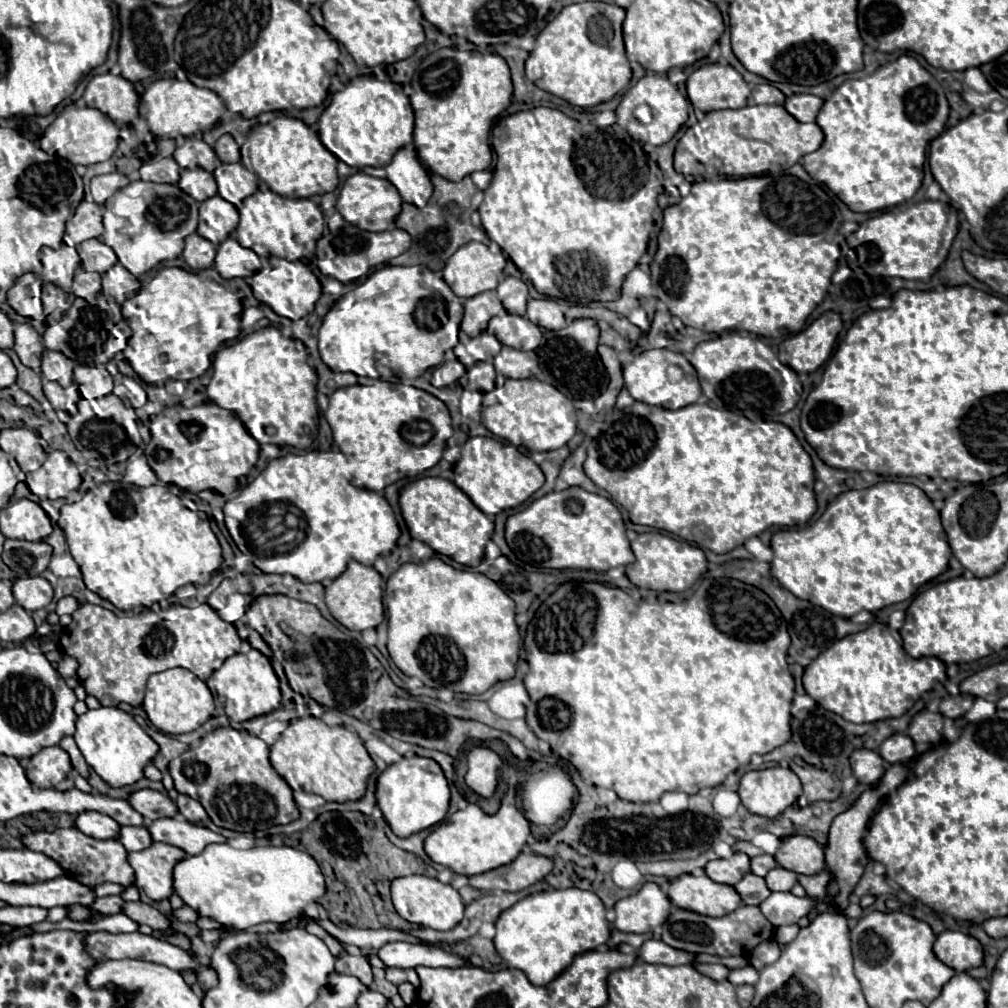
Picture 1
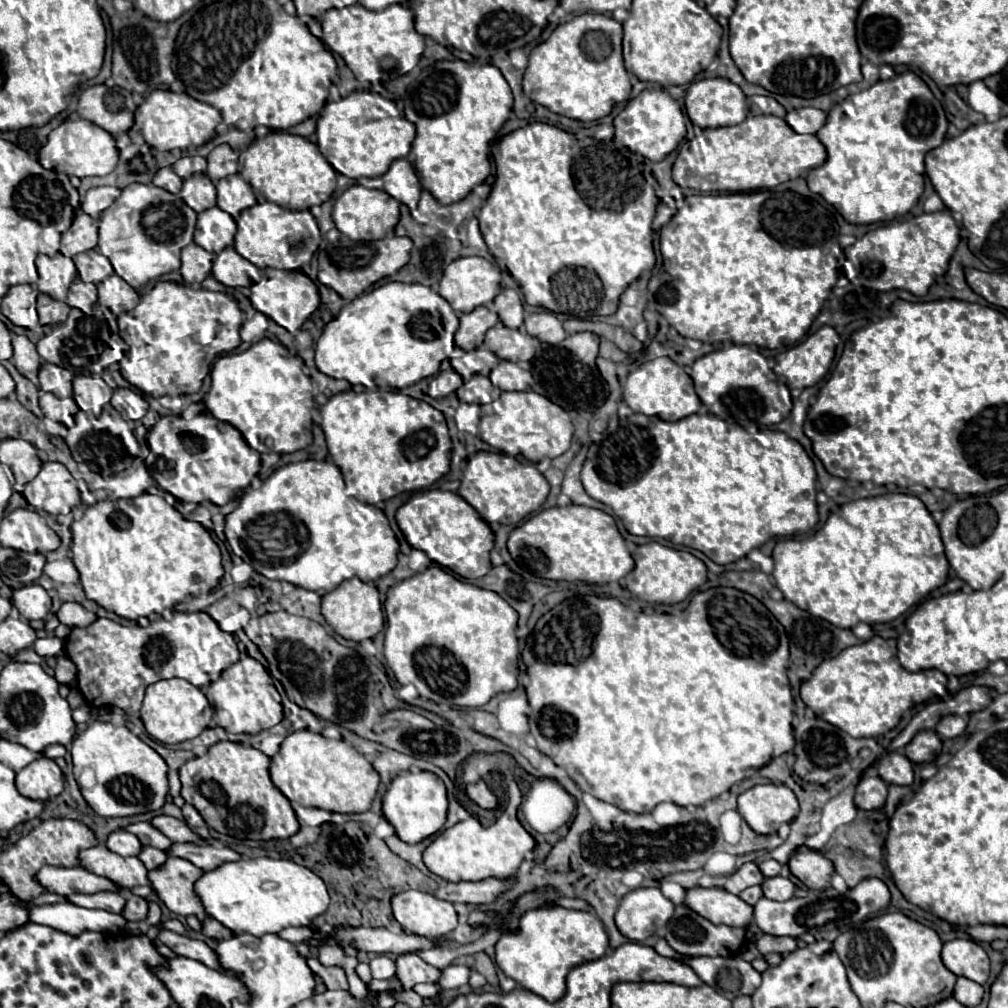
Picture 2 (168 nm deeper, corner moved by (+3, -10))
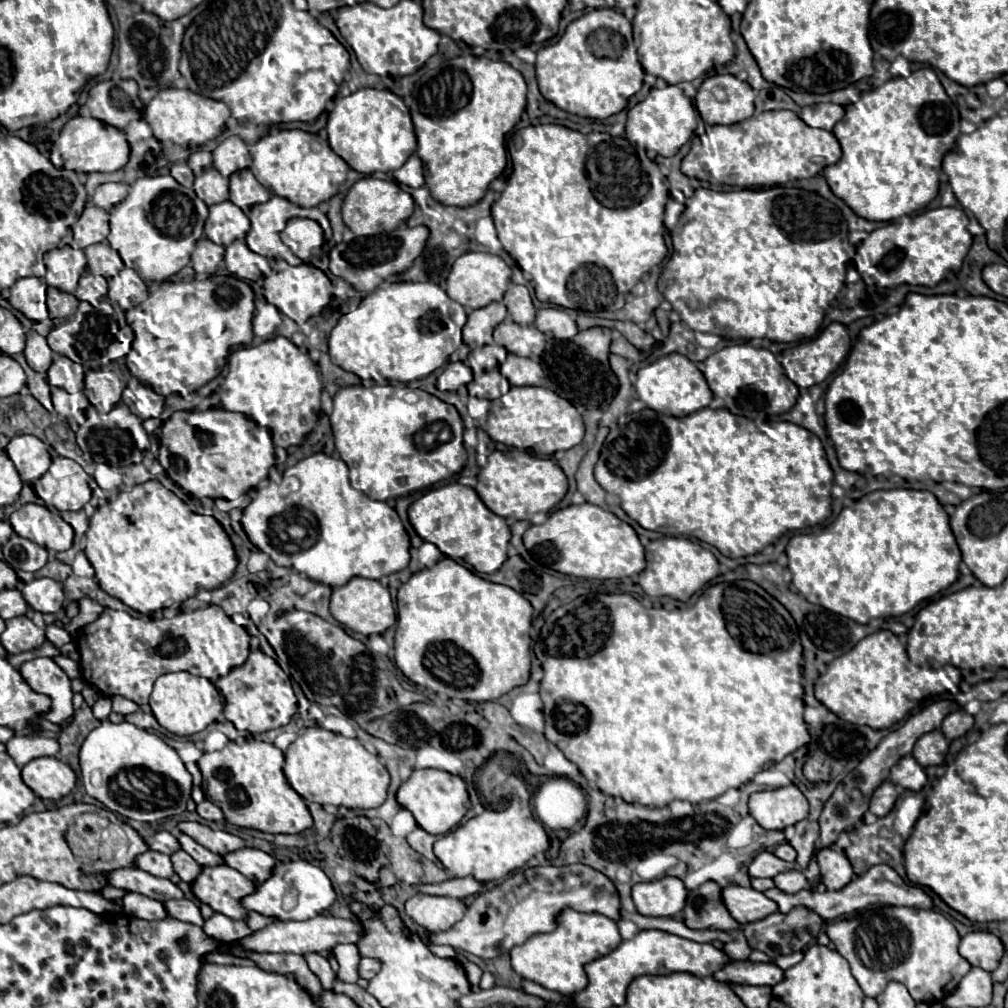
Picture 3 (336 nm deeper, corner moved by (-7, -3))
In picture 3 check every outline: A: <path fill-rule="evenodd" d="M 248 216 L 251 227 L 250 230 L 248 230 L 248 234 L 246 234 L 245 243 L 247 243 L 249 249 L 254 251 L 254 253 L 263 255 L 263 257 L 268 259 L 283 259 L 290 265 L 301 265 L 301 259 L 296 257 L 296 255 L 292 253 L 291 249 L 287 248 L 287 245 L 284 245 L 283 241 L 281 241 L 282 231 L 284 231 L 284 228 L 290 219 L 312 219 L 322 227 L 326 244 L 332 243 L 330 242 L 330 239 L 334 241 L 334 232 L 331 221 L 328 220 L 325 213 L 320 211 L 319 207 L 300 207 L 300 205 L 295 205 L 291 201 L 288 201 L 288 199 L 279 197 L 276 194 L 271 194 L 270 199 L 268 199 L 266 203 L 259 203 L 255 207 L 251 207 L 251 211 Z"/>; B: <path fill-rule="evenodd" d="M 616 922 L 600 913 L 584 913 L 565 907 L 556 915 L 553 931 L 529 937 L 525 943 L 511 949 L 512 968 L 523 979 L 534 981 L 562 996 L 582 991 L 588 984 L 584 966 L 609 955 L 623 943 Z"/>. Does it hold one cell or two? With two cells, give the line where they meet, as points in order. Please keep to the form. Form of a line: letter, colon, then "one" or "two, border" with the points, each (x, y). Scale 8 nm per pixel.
A: one
B: one

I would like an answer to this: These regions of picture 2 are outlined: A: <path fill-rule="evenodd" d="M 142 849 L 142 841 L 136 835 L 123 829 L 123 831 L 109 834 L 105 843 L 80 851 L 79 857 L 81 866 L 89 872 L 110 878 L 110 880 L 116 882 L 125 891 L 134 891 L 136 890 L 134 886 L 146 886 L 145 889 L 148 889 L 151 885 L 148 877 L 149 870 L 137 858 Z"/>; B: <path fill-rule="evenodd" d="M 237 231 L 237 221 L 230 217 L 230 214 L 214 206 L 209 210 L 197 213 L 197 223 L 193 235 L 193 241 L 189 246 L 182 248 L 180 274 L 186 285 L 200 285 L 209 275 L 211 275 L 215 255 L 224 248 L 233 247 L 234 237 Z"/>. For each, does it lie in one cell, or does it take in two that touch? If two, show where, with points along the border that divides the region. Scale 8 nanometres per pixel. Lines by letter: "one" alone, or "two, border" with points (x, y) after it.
A: two, border (105, 843), (109, 849), (116, 853), (136, 857)
B: two, border (192, 241), (203, 247), (214, 255)

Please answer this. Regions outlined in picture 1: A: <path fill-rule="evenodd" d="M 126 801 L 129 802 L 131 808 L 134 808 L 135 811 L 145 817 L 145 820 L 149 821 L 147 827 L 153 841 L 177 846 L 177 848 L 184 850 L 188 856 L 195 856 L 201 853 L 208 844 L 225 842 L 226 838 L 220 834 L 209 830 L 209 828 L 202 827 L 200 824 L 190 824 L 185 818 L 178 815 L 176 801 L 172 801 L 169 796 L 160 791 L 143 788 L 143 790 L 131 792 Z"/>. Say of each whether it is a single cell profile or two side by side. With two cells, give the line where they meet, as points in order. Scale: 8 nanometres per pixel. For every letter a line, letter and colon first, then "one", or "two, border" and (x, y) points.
A: two, border (178, 815), (157, 817), (149, 821)

